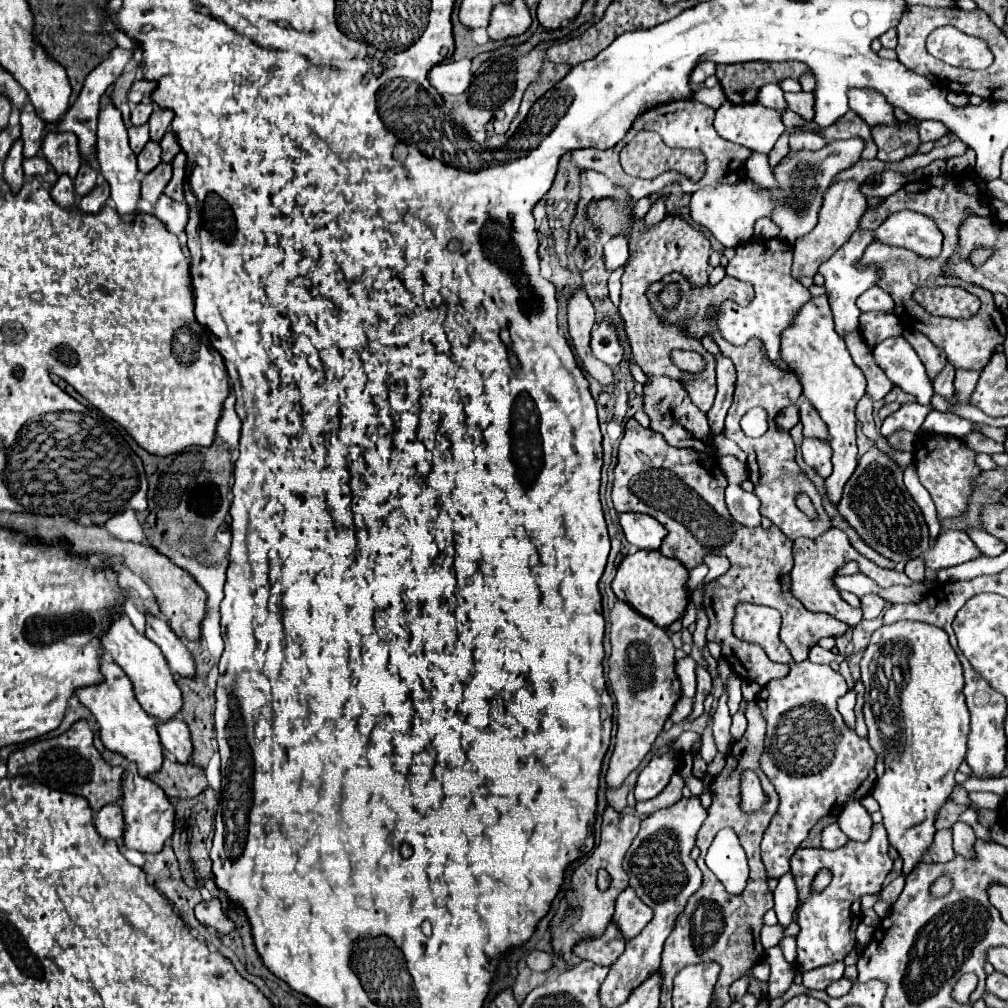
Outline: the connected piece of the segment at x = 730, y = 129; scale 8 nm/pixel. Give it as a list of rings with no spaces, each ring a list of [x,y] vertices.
[[[726,101],[716,111],[714,127],[722,139],[758,153],[770,153],[778,137],[786,131],[780,113],[766,109],[758,101],[750,105],[732,105]]]

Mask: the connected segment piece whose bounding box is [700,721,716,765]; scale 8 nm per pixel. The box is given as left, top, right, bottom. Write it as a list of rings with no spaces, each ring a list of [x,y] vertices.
[[[712,721],[708,723],[706,731],[702,733],[702,751],[700,751],[700,757],[710,765],[712,759],[716,757],[716,747],[714,747],[714,739],[712,739]]]

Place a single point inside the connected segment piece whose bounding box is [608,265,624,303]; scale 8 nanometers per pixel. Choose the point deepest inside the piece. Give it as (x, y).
(614, 284)

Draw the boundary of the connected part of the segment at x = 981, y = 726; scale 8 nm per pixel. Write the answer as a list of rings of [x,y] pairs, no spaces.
[[[960,653],[960,663],[964,667],[964,697],[970,709],[970,735],[968,735],[968,753],[966,763],[972,767],[974,775],[980,779],[996,777],[1006,767],[1006,735],[1004,735],[1004,719],[1006,719],[1006,699],[994,691],[984,677],[980,677],[968,659]]]

